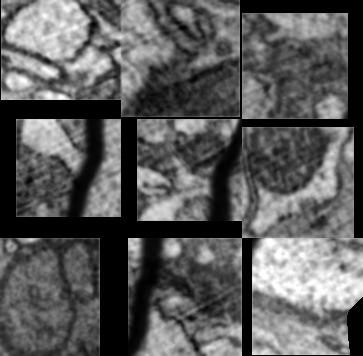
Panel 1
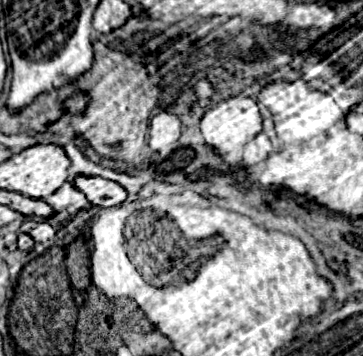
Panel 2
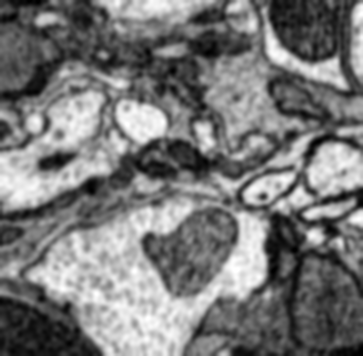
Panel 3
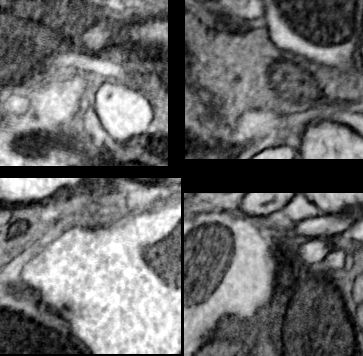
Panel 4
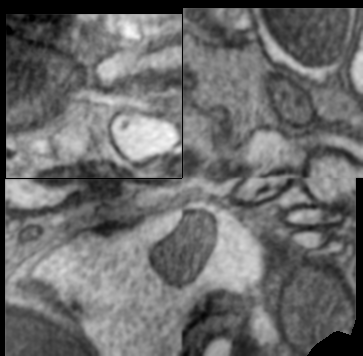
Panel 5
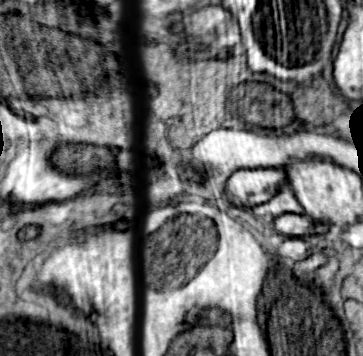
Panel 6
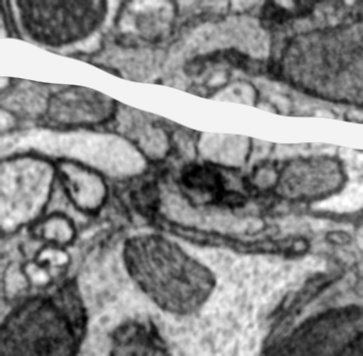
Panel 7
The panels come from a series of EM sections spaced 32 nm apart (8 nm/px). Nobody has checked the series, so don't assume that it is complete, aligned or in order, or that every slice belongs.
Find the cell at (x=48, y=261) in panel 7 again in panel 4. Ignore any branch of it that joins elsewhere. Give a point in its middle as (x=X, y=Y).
(x=313, y=251)

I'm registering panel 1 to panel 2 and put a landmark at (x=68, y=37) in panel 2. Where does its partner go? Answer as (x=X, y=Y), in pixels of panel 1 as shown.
(x=316, y=170)

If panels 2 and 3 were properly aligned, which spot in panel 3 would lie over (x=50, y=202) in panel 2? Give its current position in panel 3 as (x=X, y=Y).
(x=311, y=203)

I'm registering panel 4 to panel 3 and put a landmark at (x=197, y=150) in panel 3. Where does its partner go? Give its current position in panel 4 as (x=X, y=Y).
(x=198, y=135)

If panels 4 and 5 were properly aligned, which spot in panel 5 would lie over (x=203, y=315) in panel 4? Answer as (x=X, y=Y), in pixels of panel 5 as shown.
(x=191, y=293)

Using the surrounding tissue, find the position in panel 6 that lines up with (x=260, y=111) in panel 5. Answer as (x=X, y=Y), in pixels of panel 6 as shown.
(x=219, y=116)

